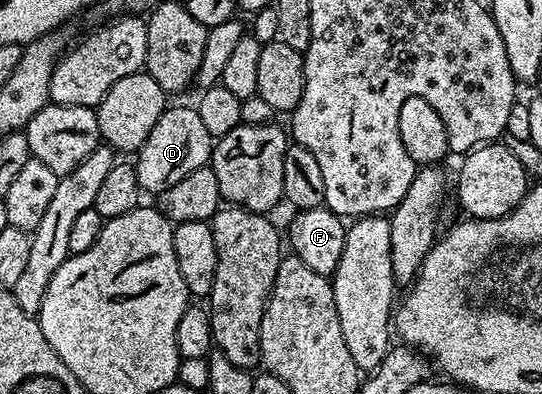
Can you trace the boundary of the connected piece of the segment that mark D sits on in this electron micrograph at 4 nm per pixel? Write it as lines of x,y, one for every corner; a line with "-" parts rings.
165,107
162,118
158,118
154,130
150,130
150,138
135,153
134,167
138,174
138,182
145,193
162,194
174,186
174,182
182,182
186,174
205,167
211,161
214,138
202,126
202,118
198,118
195,107

